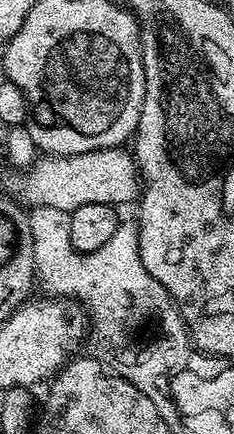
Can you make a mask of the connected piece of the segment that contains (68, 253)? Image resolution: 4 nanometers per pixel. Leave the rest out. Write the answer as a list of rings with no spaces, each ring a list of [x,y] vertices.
[[[31,208],[27,221],[33,234],[35,278],[48,297],[74,298],[89,317],[90,355],[103,363],[104,369],[121,374],[126,380],[135,376],[135,349],[131,332],[135,324],[148,316],[151,322],[167,328],[167,344],[159,344],[159,360],[167,352],[175,352],[183,360],[189,333],[183,316],[170,294],[145,270],[139,253],[139,229],[134,223],[120,223],[117,234],[101,246],[101,250],[79,252],[69,242],[68,213],[56,208]]]

